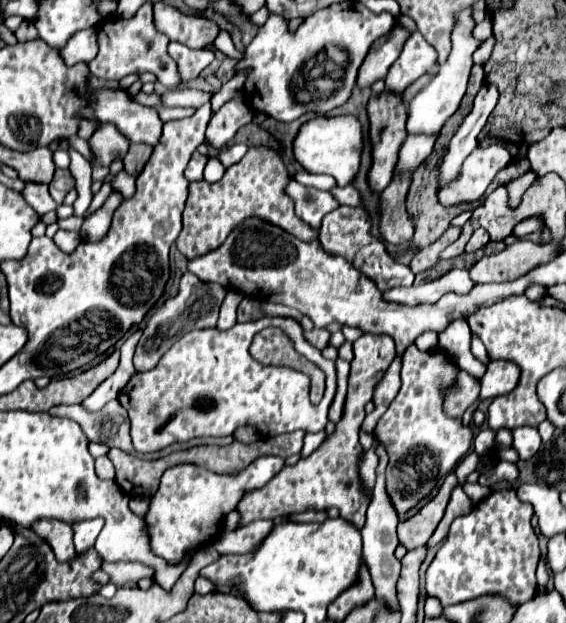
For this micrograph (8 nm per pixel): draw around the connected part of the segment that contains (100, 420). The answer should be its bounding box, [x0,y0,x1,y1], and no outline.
[50,401,138,455]

